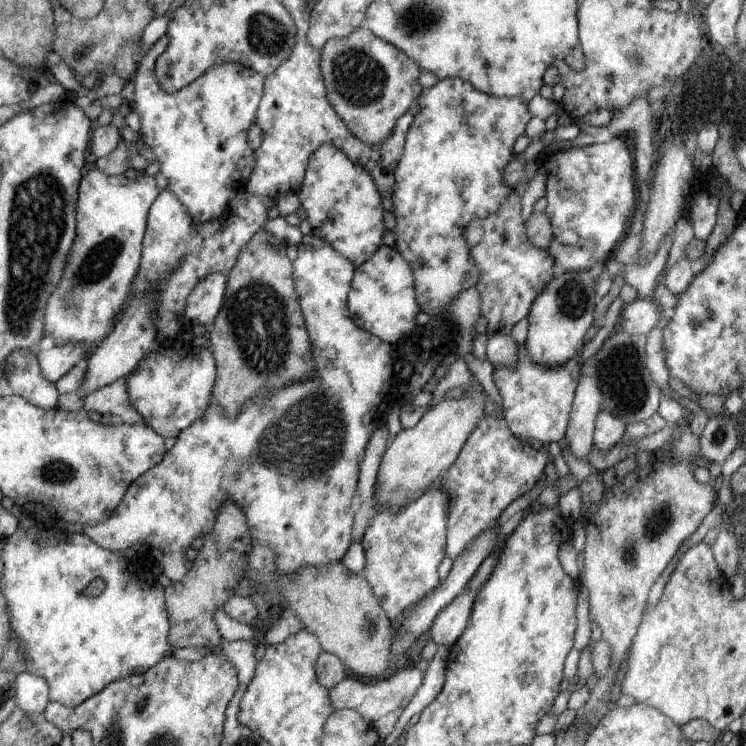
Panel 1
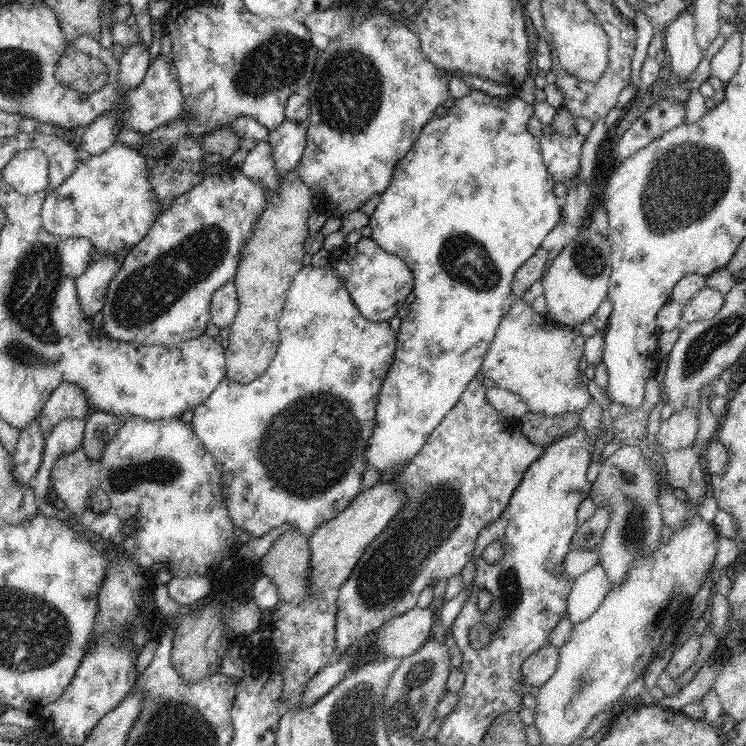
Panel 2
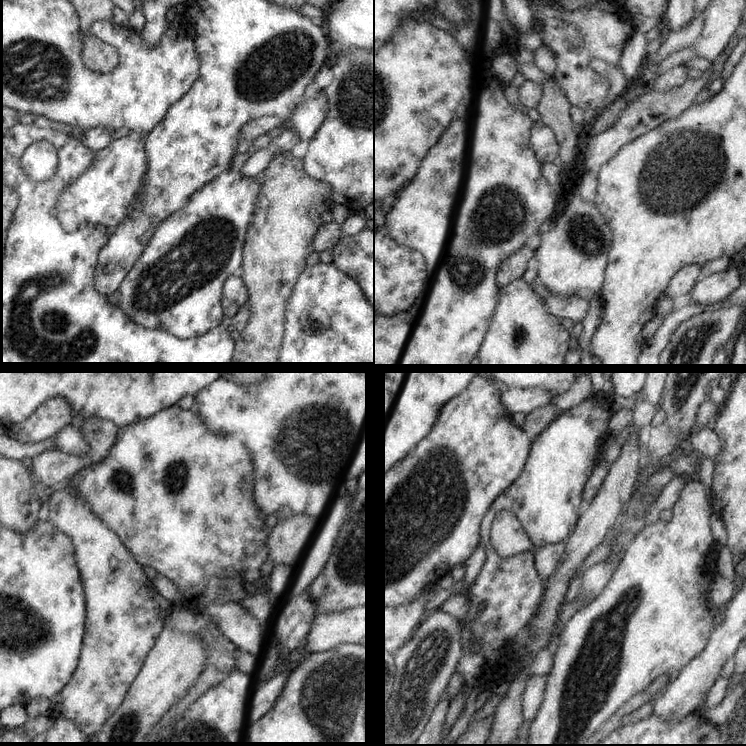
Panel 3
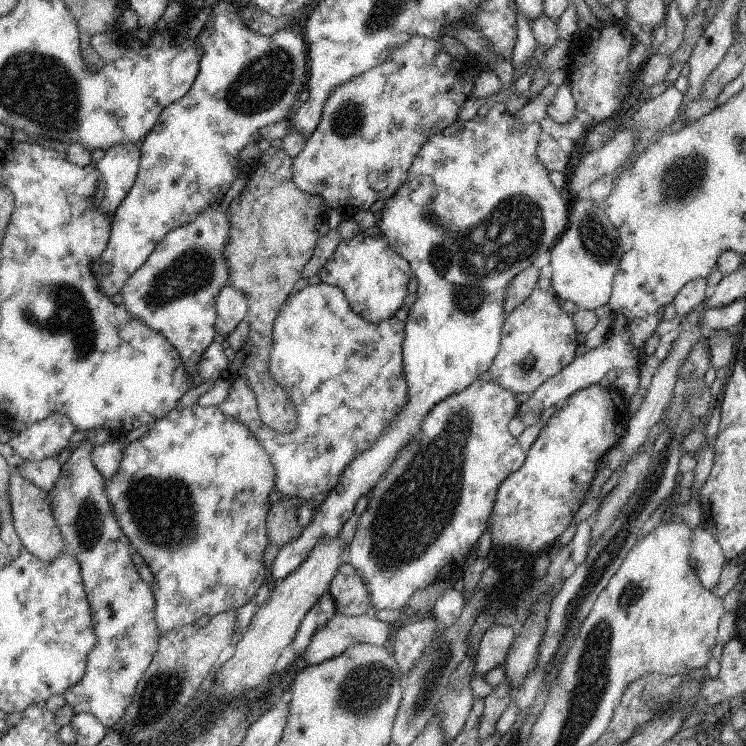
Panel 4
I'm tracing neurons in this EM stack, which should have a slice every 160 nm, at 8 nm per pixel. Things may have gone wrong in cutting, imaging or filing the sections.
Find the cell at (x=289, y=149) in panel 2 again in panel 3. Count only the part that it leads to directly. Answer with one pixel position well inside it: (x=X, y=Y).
(x=306, y=119)

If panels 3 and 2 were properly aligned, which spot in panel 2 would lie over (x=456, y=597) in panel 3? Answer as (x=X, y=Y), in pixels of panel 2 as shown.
(x=457, y=603)

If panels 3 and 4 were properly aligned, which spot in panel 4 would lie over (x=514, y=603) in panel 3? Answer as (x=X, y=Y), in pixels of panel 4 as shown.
(x=513, y=608)

